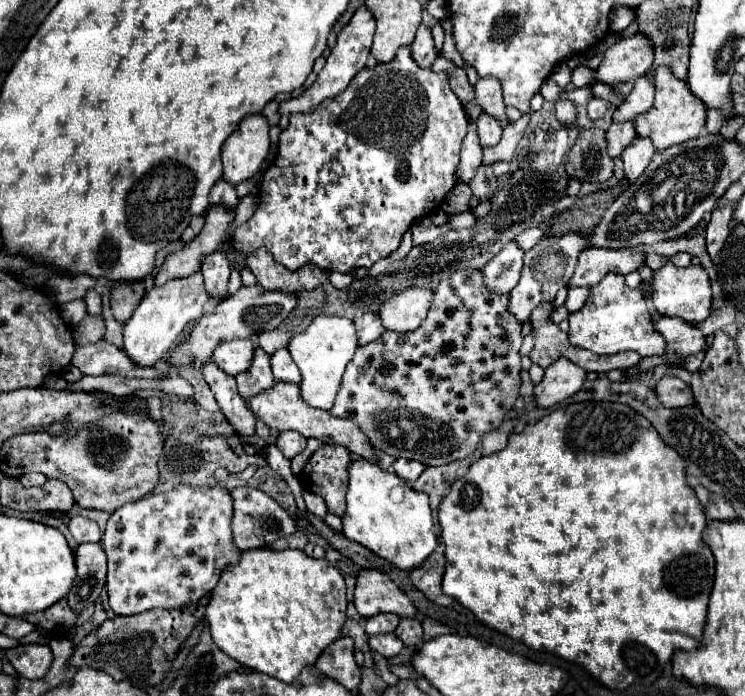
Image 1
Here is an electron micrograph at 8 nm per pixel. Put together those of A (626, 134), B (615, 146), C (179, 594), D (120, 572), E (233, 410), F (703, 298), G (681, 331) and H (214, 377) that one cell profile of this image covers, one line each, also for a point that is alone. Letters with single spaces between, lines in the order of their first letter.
A B
C D
E H
F
G

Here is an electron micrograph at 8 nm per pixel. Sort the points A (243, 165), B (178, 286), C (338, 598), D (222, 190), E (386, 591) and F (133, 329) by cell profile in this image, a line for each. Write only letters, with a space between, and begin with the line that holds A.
A
B F
C
D
E

